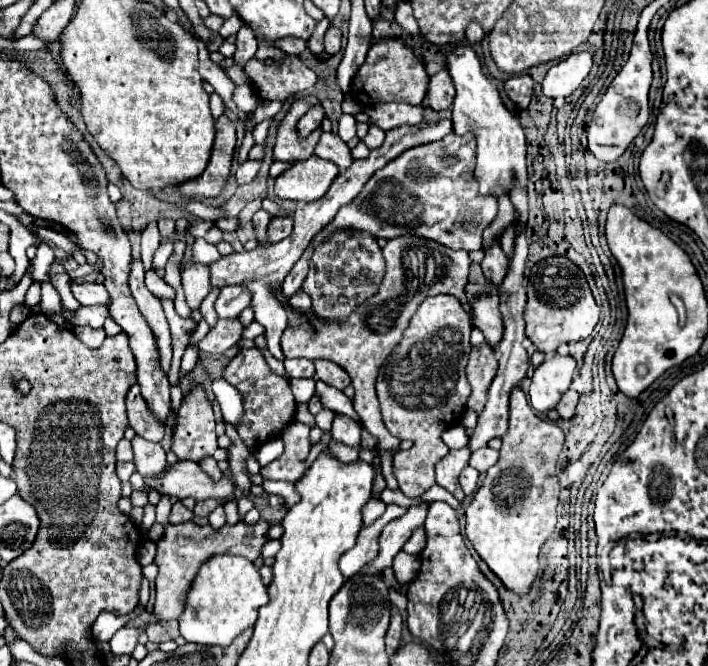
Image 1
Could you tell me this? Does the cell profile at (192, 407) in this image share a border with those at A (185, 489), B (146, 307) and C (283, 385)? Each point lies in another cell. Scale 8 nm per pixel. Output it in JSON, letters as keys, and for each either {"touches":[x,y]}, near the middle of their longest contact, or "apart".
{"A":{"touches":[188,460]},"B":"apart","C":"apart"}

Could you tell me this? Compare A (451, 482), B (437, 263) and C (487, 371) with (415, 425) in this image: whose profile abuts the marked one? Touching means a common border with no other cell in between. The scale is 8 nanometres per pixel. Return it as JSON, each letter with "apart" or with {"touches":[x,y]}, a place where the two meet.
{"A":{"touches":[436,463]},"B":{"touches":[381,366]},"C":{"touches":[467,378]}}

